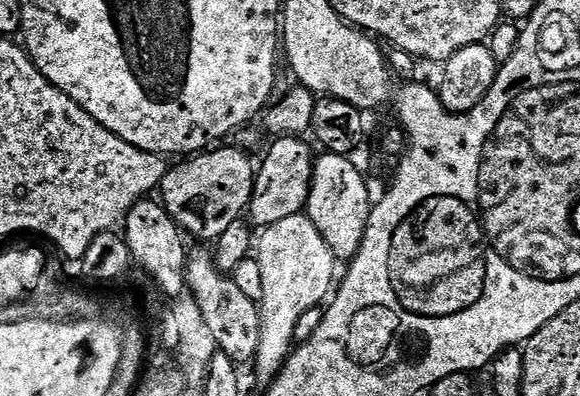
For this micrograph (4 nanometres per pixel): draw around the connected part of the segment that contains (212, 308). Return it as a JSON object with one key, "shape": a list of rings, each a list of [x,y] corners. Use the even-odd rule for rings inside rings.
{"shape":[[[198,251],[191,252],[187,258],[186,284],[190,295],[198,303],[202,316],[214,336],[219,352],[224,353],[237,365],[253,362],[260,343],[259,319],[261,310],[257,302],[250,300],[244,291],[226,275],[220,273],[213,256]]]}

